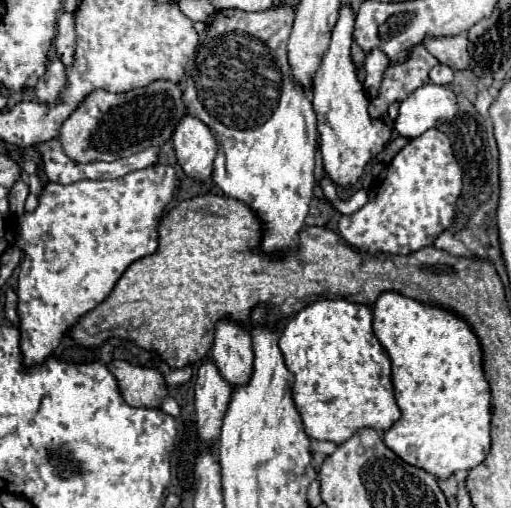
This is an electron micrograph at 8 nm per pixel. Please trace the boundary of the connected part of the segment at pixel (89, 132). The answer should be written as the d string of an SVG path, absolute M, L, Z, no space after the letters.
M153 82L145 88L135 88L127 94L111 94L97 90L89 94L81 106L63 122L59 130L59 142L63 152L73 162L113 162L149 146L165 144L175 132L177 122L183 118L185 106L181 100L181 88L169 82Z

